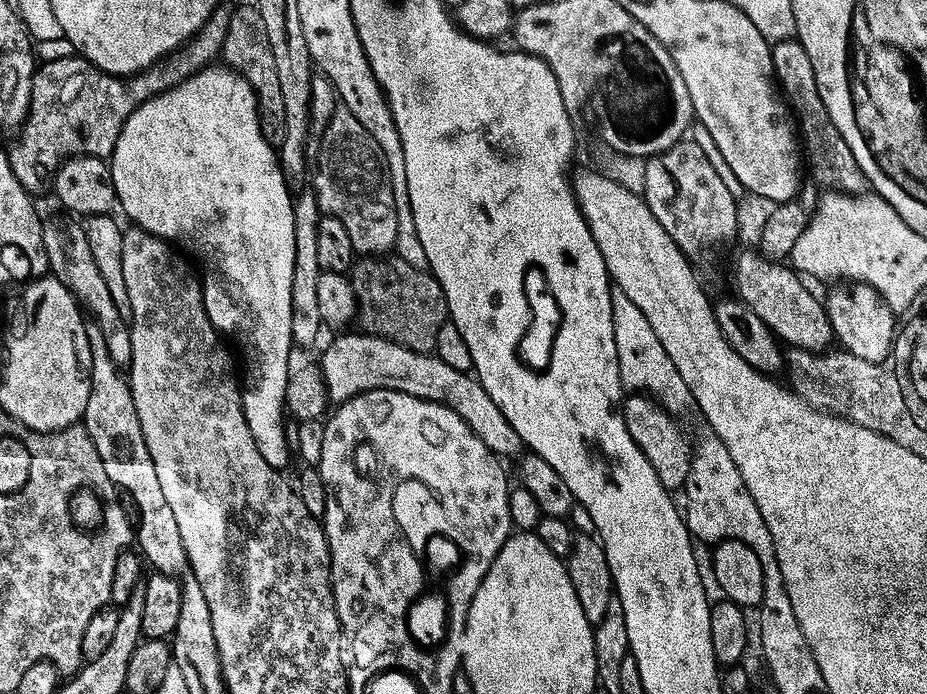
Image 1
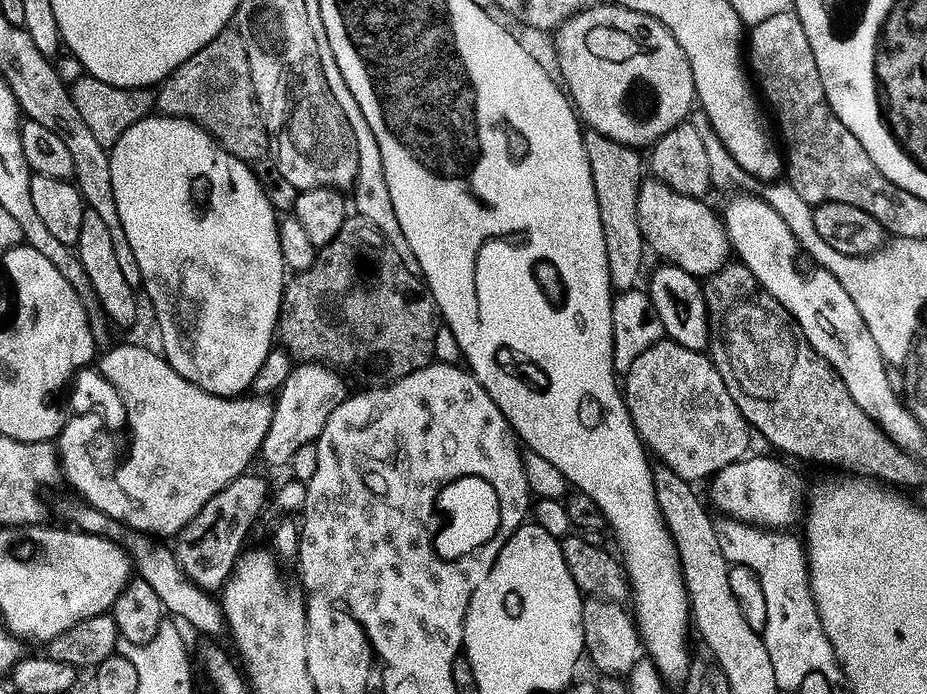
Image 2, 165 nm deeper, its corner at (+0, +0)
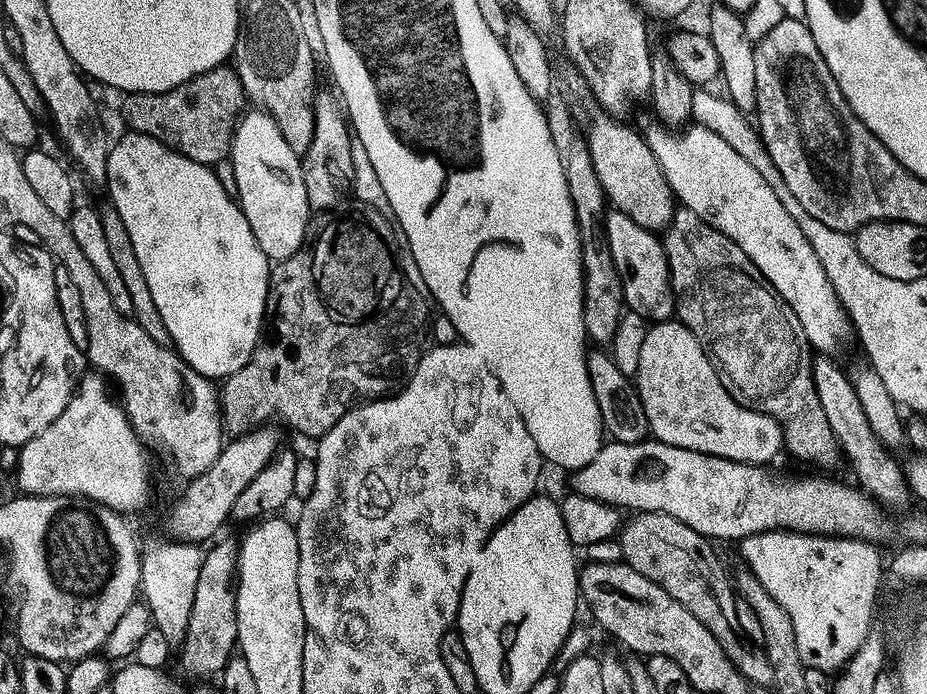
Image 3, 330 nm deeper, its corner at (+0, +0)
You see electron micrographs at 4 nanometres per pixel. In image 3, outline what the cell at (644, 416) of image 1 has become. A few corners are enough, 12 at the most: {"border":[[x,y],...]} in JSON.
{"border":[[679,319],[649,327],[634,385],[661,444],[771,465],[779,422],[729,391]]}

